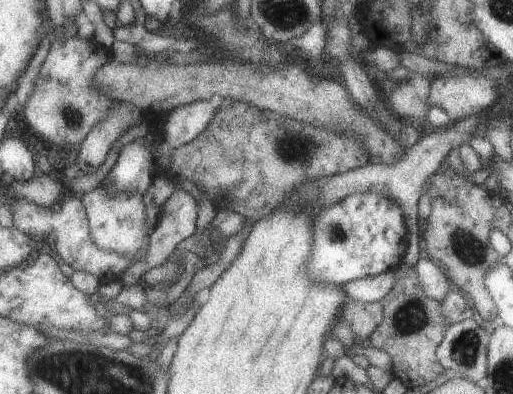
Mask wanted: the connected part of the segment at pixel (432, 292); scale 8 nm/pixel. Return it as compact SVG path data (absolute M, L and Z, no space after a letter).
M428 256L418 258L412 267L427 298L440 301L440 298L452 289L444 271Z

